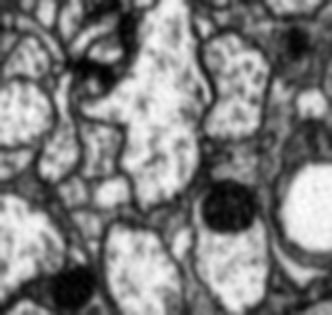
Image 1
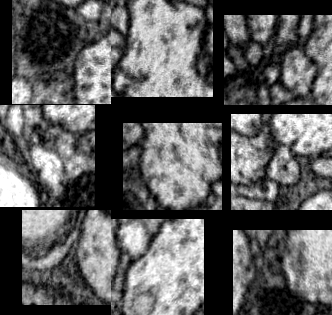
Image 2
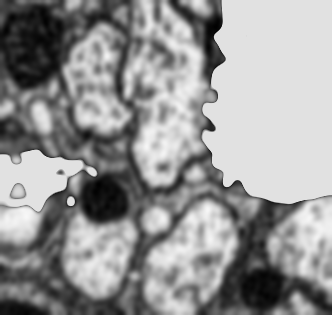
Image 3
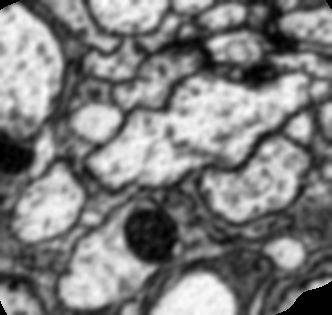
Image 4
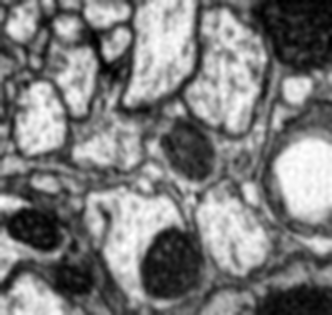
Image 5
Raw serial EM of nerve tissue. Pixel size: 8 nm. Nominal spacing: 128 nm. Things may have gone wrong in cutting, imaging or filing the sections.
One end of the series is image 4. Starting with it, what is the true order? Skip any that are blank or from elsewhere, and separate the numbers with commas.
4, 1, 2, 3, 5

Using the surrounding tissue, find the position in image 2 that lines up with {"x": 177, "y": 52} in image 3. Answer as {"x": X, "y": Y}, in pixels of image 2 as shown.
{"x": 172, "y": 47}

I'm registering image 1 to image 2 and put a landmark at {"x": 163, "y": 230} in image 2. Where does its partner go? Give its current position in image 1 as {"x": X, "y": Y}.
{"x": 152, "y": 226}

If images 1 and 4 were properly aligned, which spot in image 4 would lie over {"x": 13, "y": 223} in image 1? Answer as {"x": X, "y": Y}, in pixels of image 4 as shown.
{"x": 34, "y": 64}

